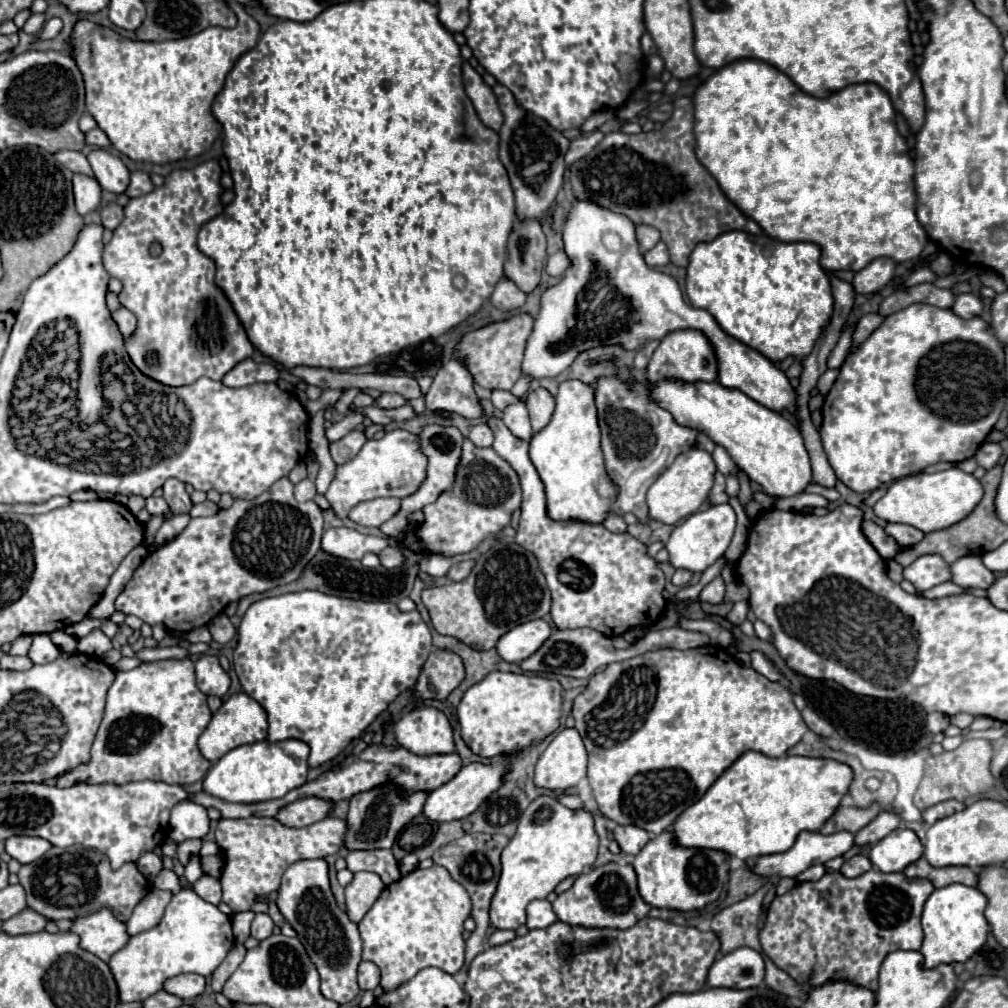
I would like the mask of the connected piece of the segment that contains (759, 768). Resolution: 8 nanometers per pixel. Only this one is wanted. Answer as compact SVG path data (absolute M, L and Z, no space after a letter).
M744 752L698 802L674 820L674 842L682 848L720 850L740 860L784 852L800 832L820 830L842 800L838 786L844 786L846 794L850 782L852 770L834 760L806 756L768 758L760 752Z

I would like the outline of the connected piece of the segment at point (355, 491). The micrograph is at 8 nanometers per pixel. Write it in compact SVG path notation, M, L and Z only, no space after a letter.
M390 430L382 440L368 440L356 458L336 466L336 474L324 496L330 502L334 514L346 518L348 512L364 500L378 496L404 498L412 494L420 478L424 478L424 454L416 450L416 436L406 430Z

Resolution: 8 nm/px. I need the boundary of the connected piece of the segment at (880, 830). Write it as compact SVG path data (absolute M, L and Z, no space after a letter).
M882 810L868 826L856 832L856 844L876 844L900 826L900 816L894 810Z

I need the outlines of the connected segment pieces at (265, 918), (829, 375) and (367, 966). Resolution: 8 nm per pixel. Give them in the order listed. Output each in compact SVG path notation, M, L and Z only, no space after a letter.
M256 914L254 920L252 920L252 936L256 940L264 940L272 934L272 928L274 928L274 922L268 914Z
M826 370L826 372L820 376L820 380L818 380L818 390L820 390L822 396L828 394L832 382L836 380L836 374L838 374L838 370Z
M362 962L358 966L358 984L362 990L374 990L380 984L380 970L374 962Z

